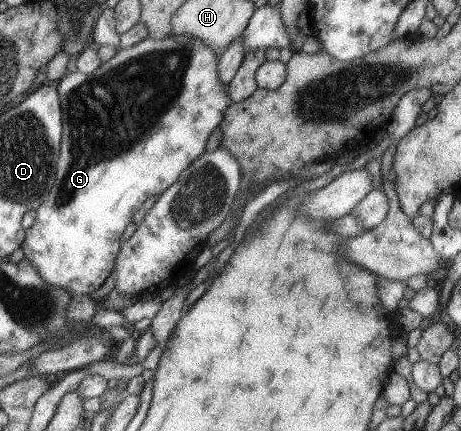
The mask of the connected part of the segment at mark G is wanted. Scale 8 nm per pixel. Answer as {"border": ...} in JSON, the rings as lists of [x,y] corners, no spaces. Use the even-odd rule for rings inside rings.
{"border":[[[172,34],[164,39],[148,37],[132,47],[118,49],[109,61],[102,62],[98,69],[92,73],[83,74],[72,69],[66,77],[56,83],[56,86],[63,117],[60,159],[56,165],[54,185],[51,187],[46,201],[36,209],[36,219],[33,225],[25,230],[25,240],[21,247],[25,257],[40,272],[44,281],[70,290],[73,297],[77,295],[93,296],[113,272],[115,259],[121,248],[122,232],[132,222],[134,213],[140,209],[148,197],[154,197],[156,194],[159,196],[165,189],[171,188],[171,185],[178,181],[182,172],[206,152],[206,141],[222,123],[225,111],[231,104],[231,99],[228,95],[228,88],[225,88],[219,76],[219,56],[205,41],[190,34]],[[144,107],[148,109],[152,119],[144,119]]]}

